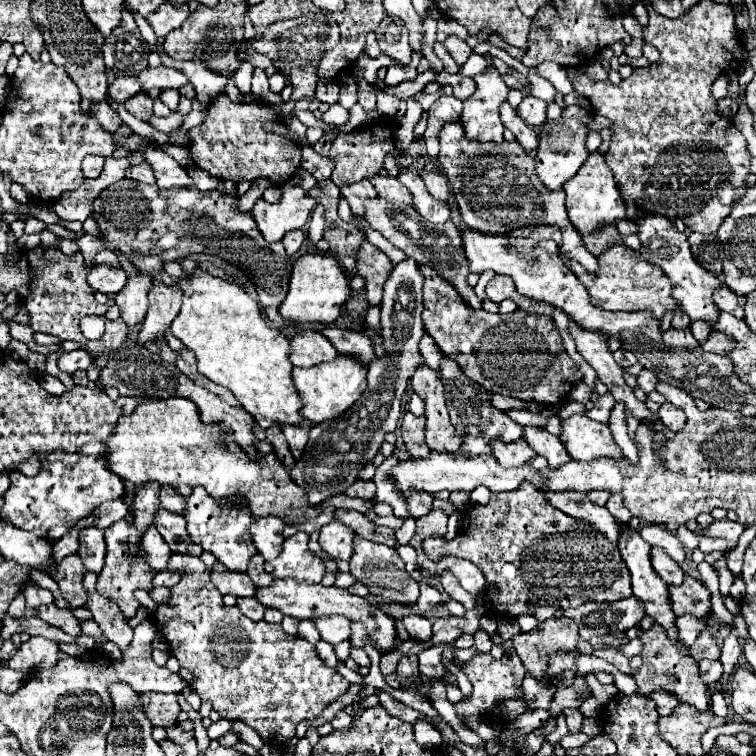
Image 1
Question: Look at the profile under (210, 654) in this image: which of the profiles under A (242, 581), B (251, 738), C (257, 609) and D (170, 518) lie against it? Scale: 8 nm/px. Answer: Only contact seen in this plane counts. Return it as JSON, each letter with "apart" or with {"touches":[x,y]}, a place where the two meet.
{"A":{"touches":[216,586]},"B":{"touches":[252,729]},"C":{"touches":[246,615]},"D":{"touches":[181,553]}}

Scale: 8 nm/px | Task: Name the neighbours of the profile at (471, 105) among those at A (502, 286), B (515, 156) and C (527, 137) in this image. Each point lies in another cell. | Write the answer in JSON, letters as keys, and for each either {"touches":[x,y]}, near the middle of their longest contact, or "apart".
{"A":"apart","B":{"touches":[476,139]},"C":{"touches":[500,116]}}

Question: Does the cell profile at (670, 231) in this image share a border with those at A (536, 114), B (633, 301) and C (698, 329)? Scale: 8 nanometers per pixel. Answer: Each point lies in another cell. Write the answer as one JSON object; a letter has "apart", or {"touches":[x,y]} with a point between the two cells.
{"A":"apart","B":{"touches":[664,273]},"C":{"touches":[703,321]}}

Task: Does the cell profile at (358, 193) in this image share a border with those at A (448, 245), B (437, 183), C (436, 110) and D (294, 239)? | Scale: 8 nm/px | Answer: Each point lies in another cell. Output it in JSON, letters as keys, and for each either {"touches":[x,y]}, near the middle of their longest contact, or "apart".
{"A":{"touches":[364,202]},"B":"apart","C":"apart","D":"apart"}

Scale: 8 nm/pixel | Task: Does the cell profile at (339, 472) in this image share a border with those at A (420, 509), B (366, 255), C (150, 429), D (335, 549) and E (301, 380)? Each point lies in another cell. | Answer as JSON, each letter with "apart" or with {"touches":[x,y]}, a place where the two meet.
{"A":"apart","B":{"touches":[383,286]},"C":{"touches":[302,489]},"D":"apart","E":{"touches":[352,404]}}

